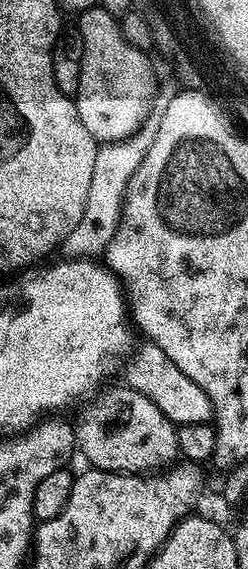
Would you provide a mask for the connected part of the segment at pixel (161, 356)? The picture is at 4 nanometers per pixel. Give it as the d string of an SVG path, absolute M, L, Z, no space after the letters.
M143 343L128 365L125 377L128 386L143 393L153 404L158 405L160 412L176 426L212 420L213 407L203 389L191 381L154 343Z

